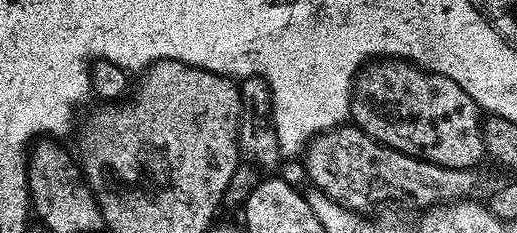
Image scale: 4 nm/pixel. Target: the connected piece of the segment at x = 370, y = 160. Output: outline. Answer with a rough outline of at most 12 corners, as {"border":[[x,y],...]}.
{"border":[[353,125],[311,139],[315,188],[350,211],[434,209],[474,191],[457,171]]}

